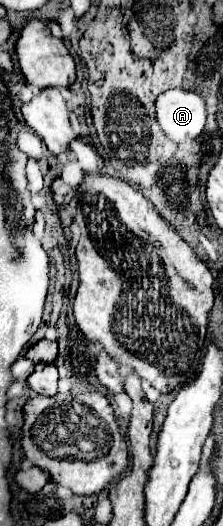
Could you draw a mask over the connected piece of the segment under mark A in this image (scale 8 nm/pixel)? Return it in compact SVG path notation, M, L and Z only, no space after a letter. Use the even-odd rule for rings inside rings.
M186 90L162 92L156 100L156 122L164 136L176 144L194 140L206 124L204 100Z

